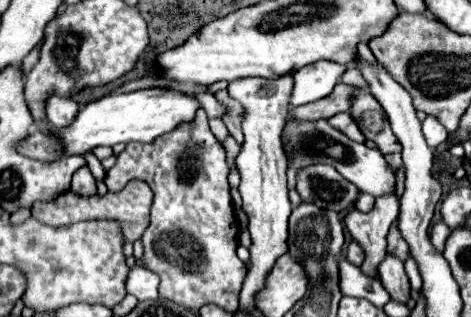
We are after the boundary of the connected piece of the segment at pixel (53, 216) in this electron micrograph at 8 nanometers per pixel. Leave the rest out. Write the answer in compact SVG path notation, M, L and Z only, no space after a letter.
M134 179L122 191L108 191L106 195L94 193L94 195L84 197L84 195L78 195L72 189L68 189L52 201L36 201L32 205L32 217L46 221L46 225L70 225L70 223L84 221L84 219L118 219L126 241L134 243L136 239L142 237L142 233L148 227L150 203L152 203L152 191L150 191L148 183Z

